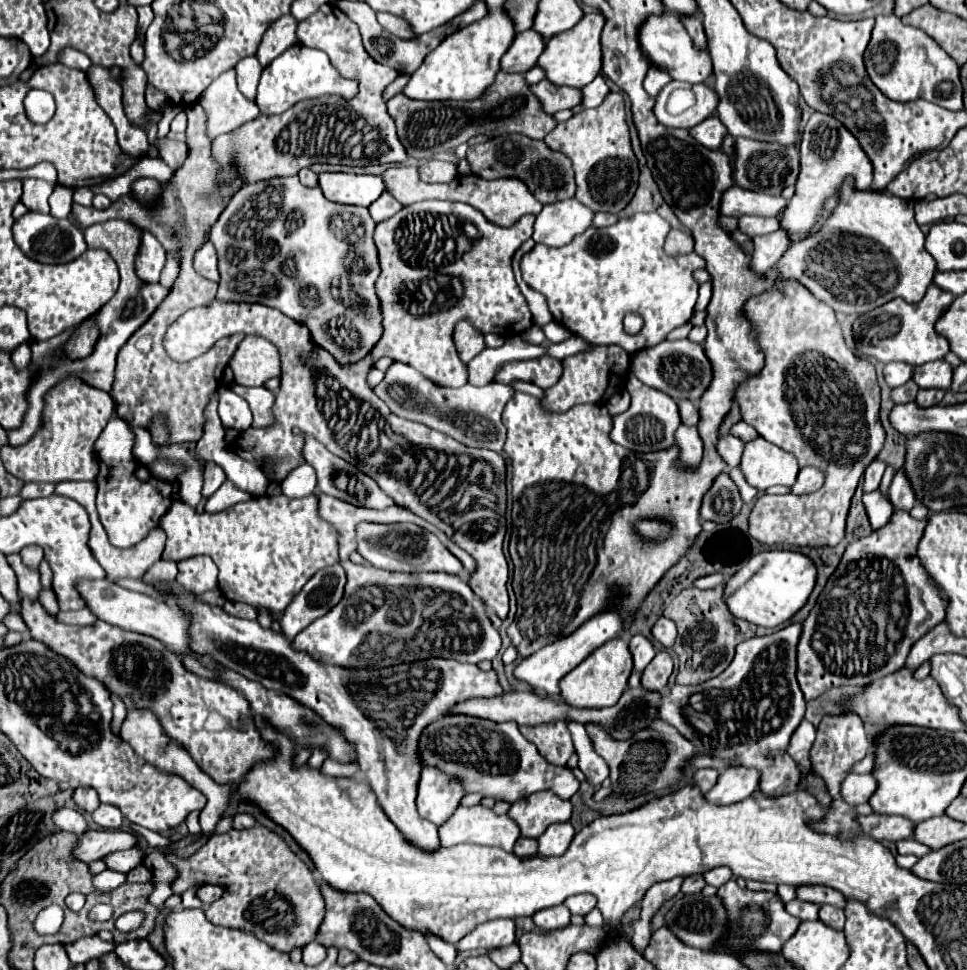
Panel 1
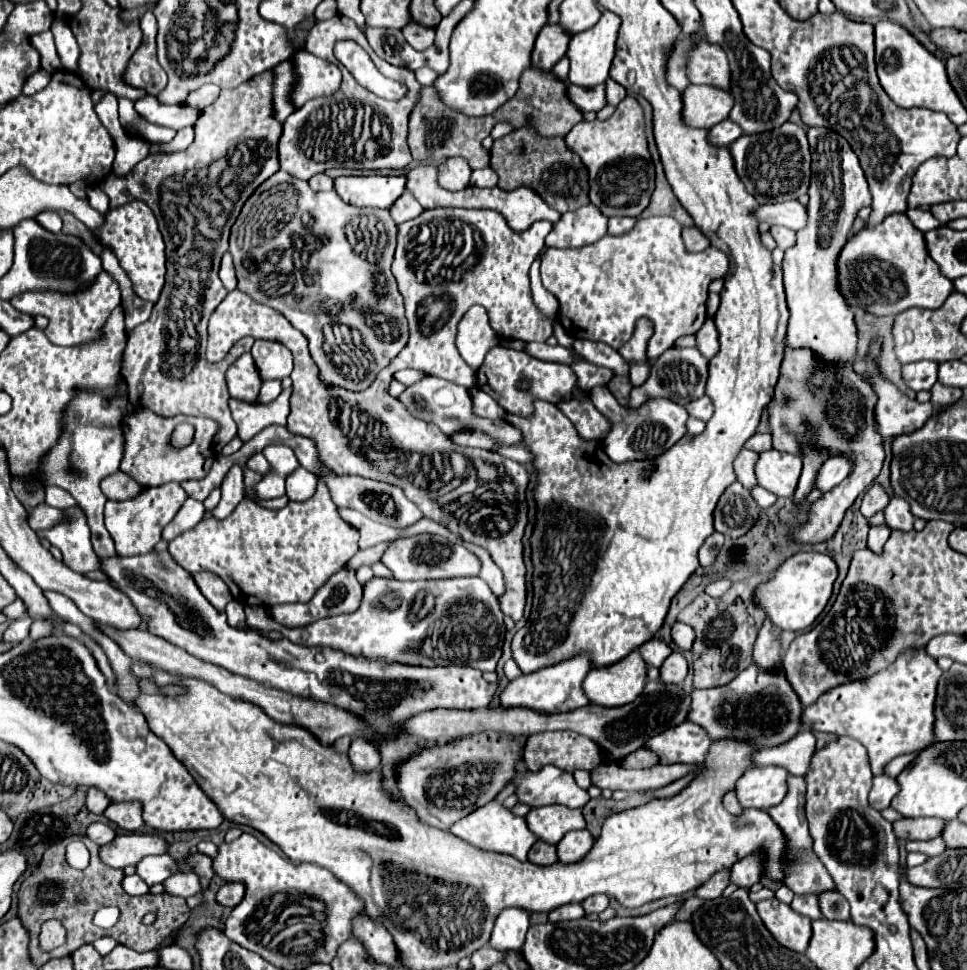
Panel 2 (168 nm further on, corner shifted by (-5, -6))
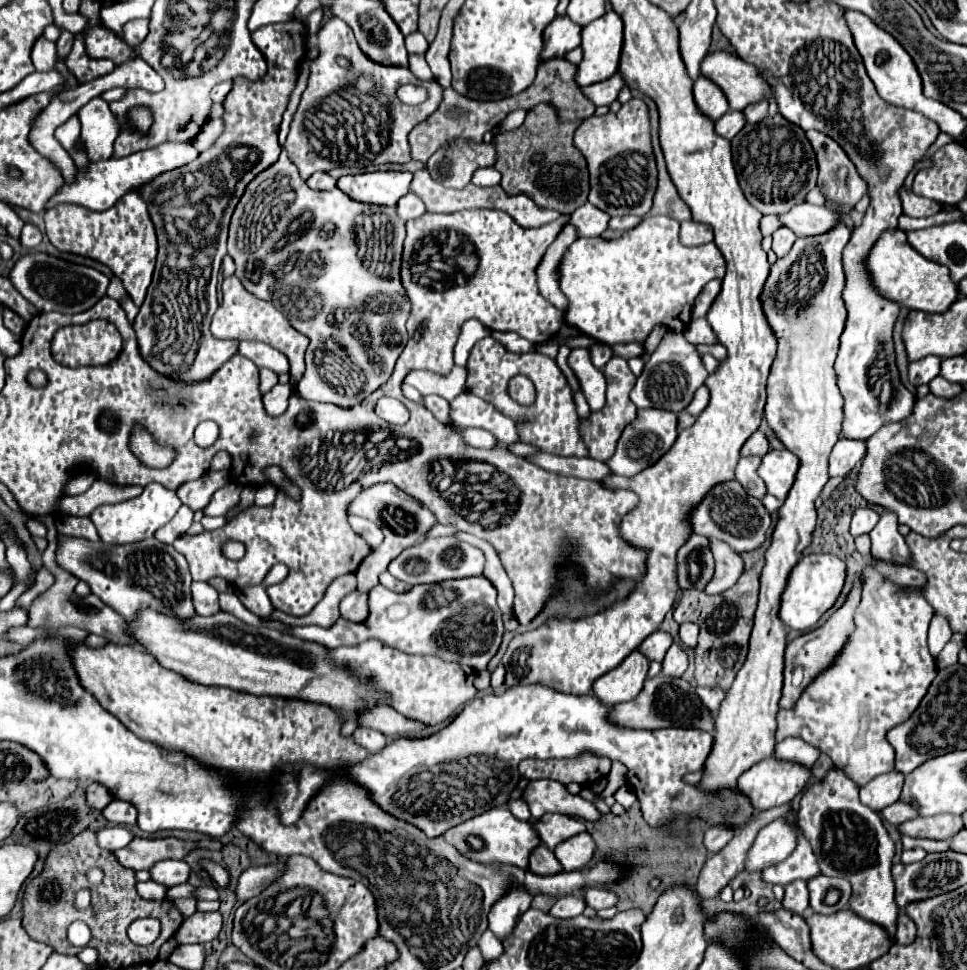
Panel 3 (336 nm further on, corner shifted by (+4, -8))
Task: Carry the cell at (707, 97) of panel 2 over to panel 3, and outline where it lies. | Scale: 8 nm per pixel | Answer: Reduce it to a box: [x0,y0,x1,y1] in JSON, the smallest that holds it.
[694,77,728,121]

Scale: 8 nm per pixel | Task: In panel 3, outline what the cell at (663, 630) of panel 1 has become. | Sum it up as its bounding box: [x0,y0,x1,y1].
[680,623,698,647]

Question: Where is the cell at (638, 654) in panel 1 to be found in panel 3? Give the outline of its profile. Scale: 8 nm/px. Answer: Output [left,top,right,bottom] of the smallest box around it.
[638,629,674,661]

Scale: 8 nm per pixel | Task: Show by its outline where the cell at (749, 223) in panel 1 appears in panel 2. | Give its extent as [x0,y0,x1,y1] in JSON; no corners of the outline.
[769,225,795,251]

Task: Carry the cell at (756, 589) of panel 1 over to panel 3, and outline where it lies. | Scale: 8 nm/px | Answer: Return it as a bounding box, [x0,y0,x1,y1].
[780,553,846,629]

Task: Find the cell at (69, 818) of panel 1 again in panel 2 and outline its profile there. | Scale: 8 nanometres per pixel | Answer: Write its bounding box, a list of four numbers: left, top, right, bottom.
[85,823,117,845]

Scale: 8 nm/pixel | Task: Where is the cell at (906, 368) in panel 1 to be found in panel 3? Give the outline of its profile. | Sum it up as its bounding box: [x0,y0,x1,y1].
[908,355,942,387]

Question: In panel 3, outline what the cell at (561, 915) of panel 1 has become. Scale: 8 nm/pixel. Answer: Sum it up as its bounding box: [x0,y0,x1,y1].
[550,895,586,919]

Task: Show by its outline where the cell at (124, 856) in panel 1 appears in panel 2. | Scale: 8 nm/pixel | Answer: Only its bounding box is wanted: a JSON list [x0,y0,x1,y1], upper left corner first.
[137,855,177,885]

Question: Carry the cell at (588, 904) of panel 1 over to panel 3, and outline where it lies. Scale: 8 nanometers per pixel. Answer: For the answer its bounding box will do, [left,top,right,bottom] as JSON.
[584,887,618,909]

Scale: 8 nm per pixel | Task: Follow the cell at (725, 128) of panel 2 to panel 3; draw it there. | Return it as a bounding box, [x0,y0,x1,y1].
[716,111,746,139]

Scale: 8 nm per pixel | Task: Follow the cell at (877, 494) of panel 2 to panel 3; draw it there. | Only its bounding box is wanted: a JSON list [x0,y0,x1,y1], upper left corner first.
[850,509,878,537]

